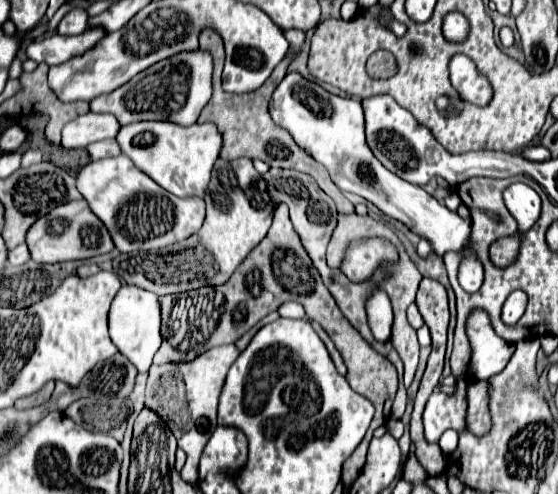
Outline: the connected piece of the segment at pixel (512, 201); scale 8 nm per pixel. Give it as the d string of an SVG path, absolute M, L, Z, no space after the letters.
M513 183L503 191L503 201L507 211L517 221L519 231L527 231L539 219L541 199L539 195L525 183Z

